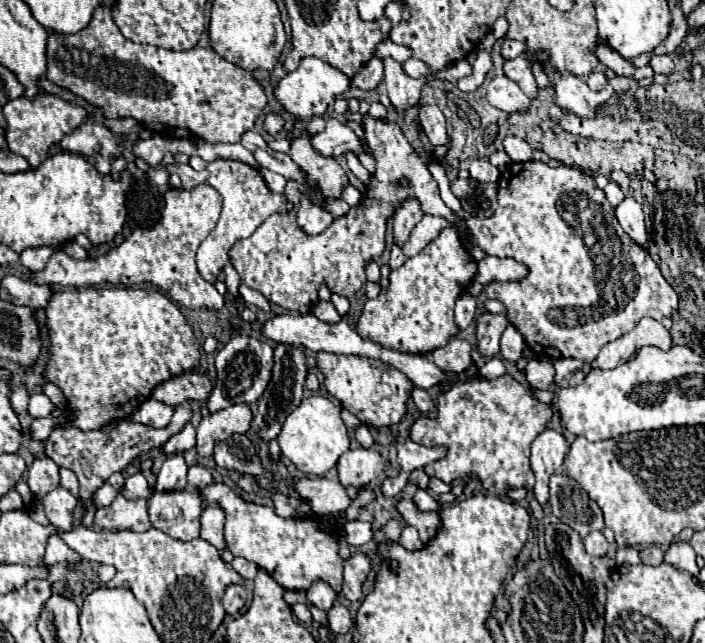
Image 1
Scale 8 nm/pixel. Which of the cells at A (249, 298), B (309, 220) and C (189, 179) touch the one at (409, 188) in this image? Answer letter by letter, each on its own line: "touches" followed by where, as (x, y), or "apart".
A: touches (258, 291)
B: touches (300, 226)
C: touches (263, 223)

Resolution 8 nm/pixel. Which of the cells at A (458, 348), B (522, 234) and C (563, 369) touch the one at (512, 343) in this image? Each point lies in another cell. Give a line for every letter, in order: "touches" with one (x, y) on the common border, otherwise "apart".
A: apart
B: touches (520, 333)
C: apart

